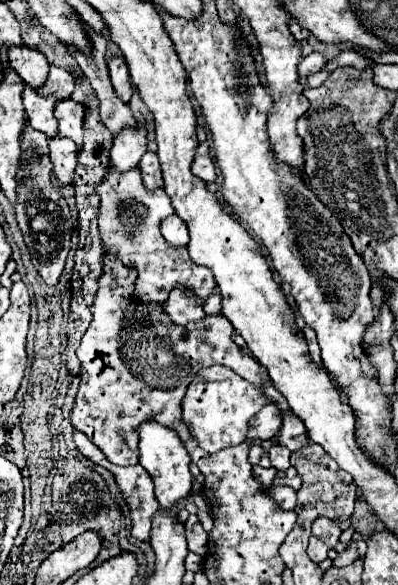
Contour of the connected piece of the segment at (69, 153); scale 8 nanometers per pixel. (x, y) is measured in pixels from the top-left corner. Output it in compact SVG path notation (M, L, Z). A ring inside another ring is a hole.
M49 139L49 159L53 163L53 175L57 177L59 187L73 185L75 165L77 165L77 147L71 139Z

